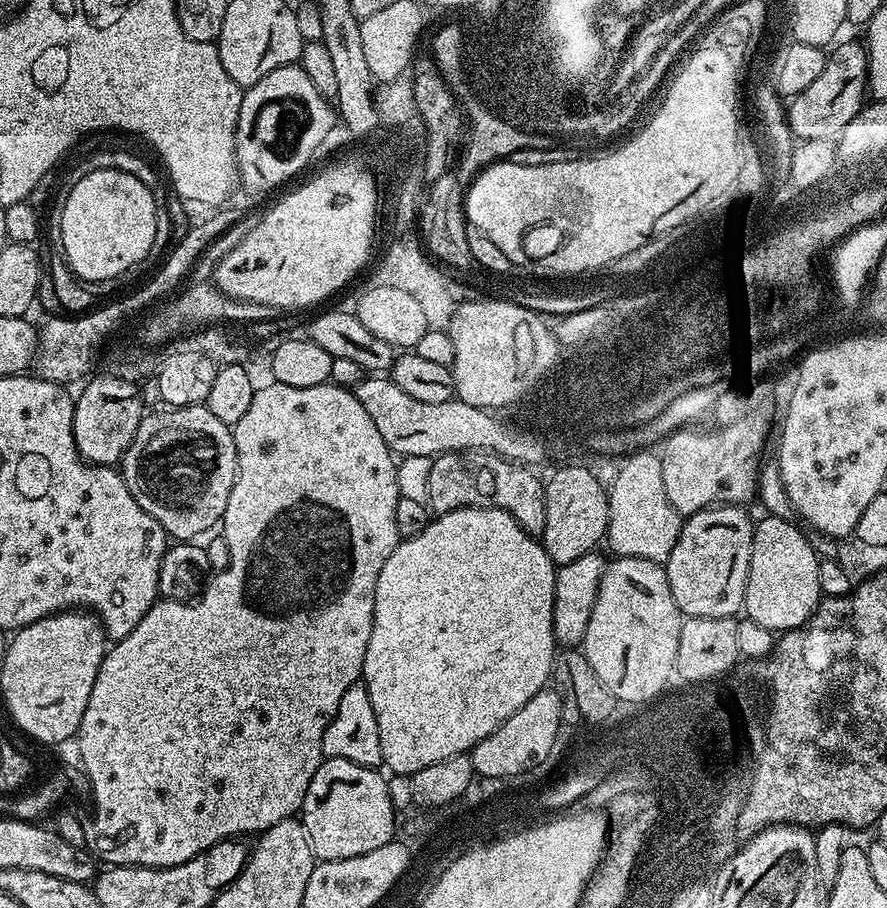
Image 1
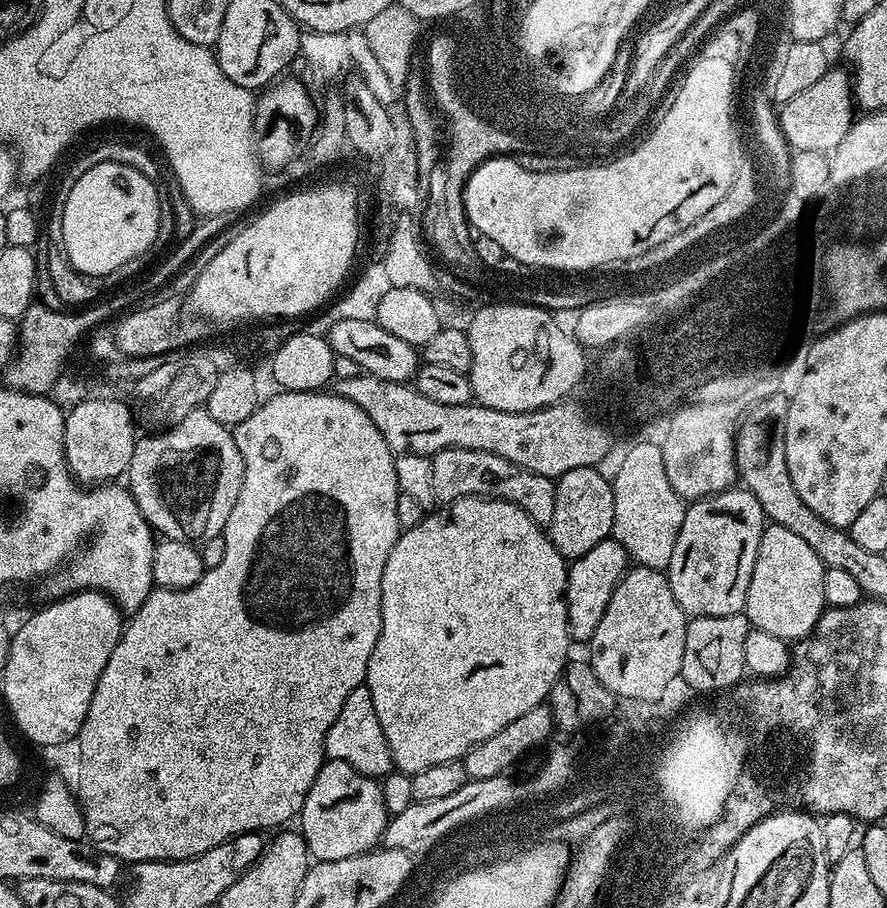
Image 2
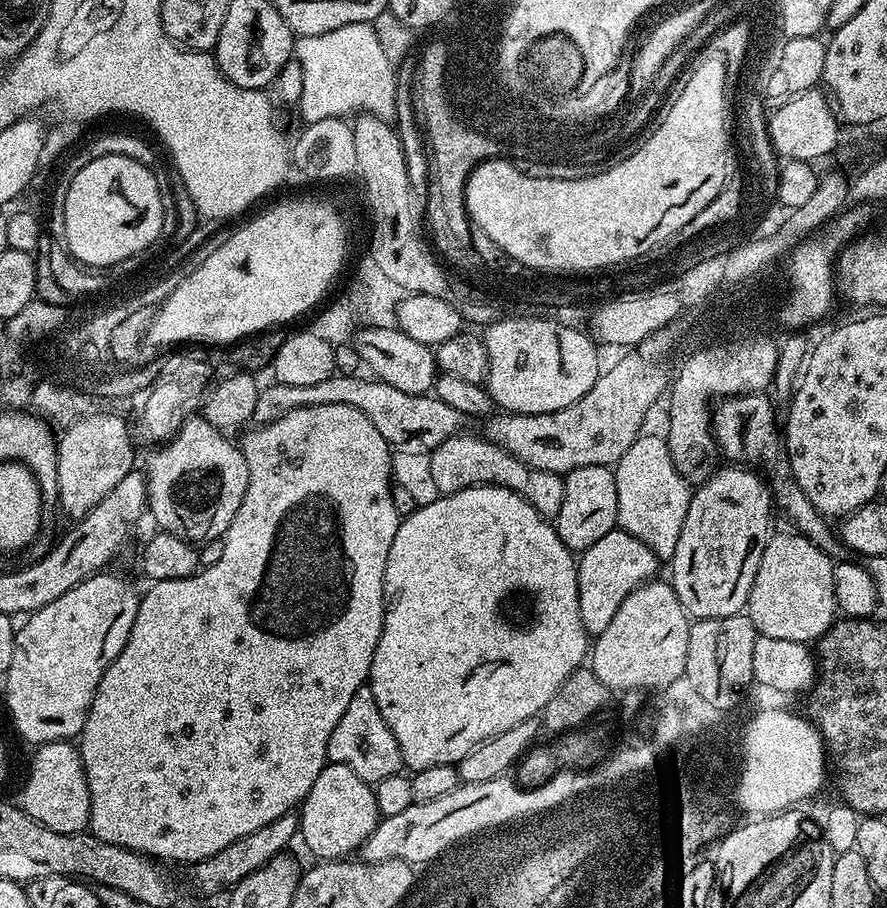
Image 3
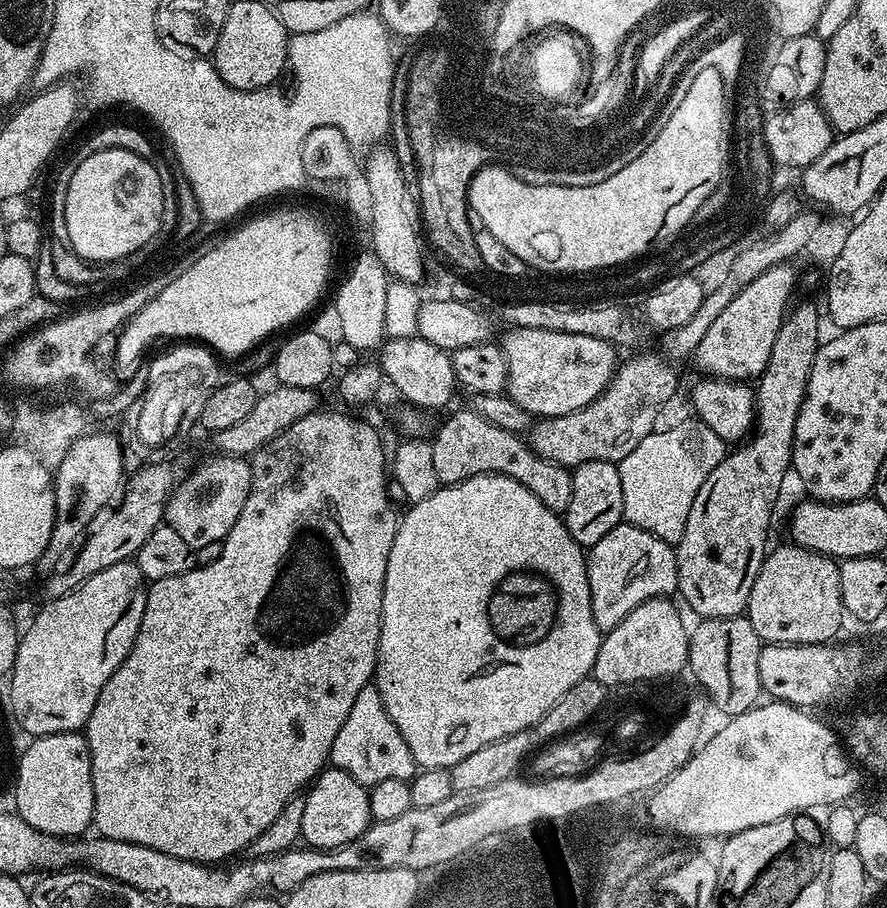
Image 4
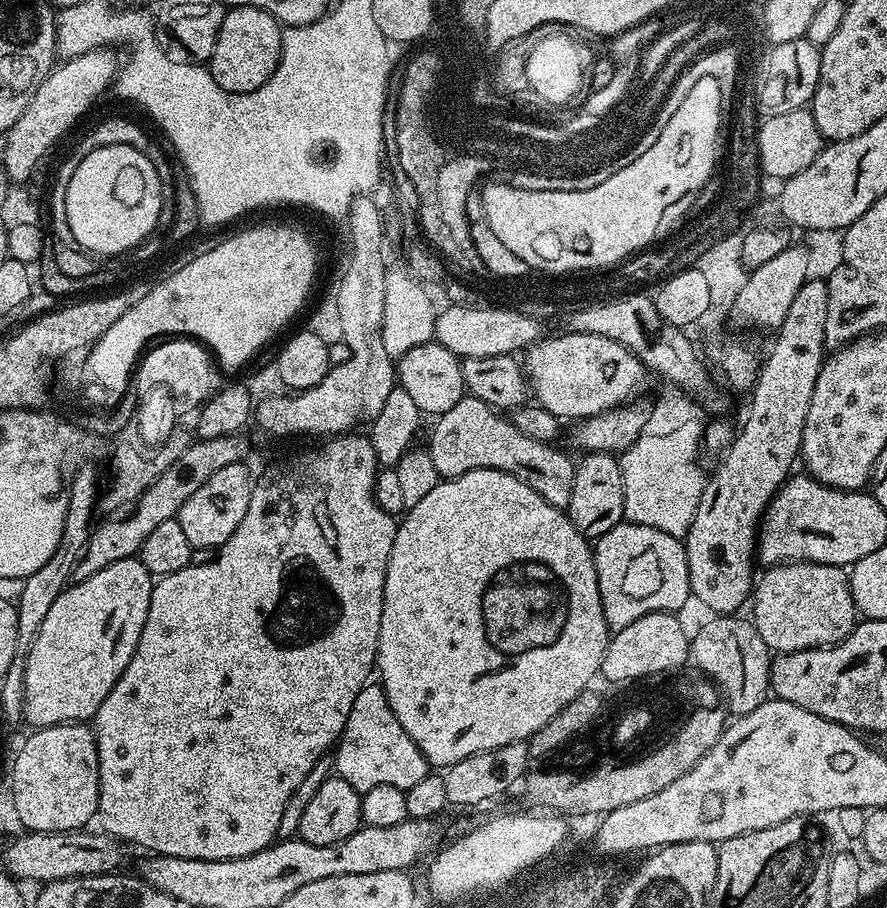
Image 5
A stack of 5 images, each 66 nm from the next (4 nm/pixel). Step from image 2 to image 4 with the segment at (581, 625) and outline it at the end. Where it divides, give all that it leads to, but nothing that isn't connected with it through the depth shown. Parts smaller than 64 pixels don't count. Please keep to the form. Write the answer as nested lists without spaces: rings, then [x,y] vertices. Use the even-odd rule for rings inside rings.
[[[627,522],[614,526],[606,538],[598,538],[598,542],[587,549],[586,559],[590,610],[594,610],[594,622],[601,633],[614,630],[614,626],[618,626],[618,622],[622,622],[622,618],[642,602],[671,597],[671,592],[675,593],[680,583],[675,547]]]

